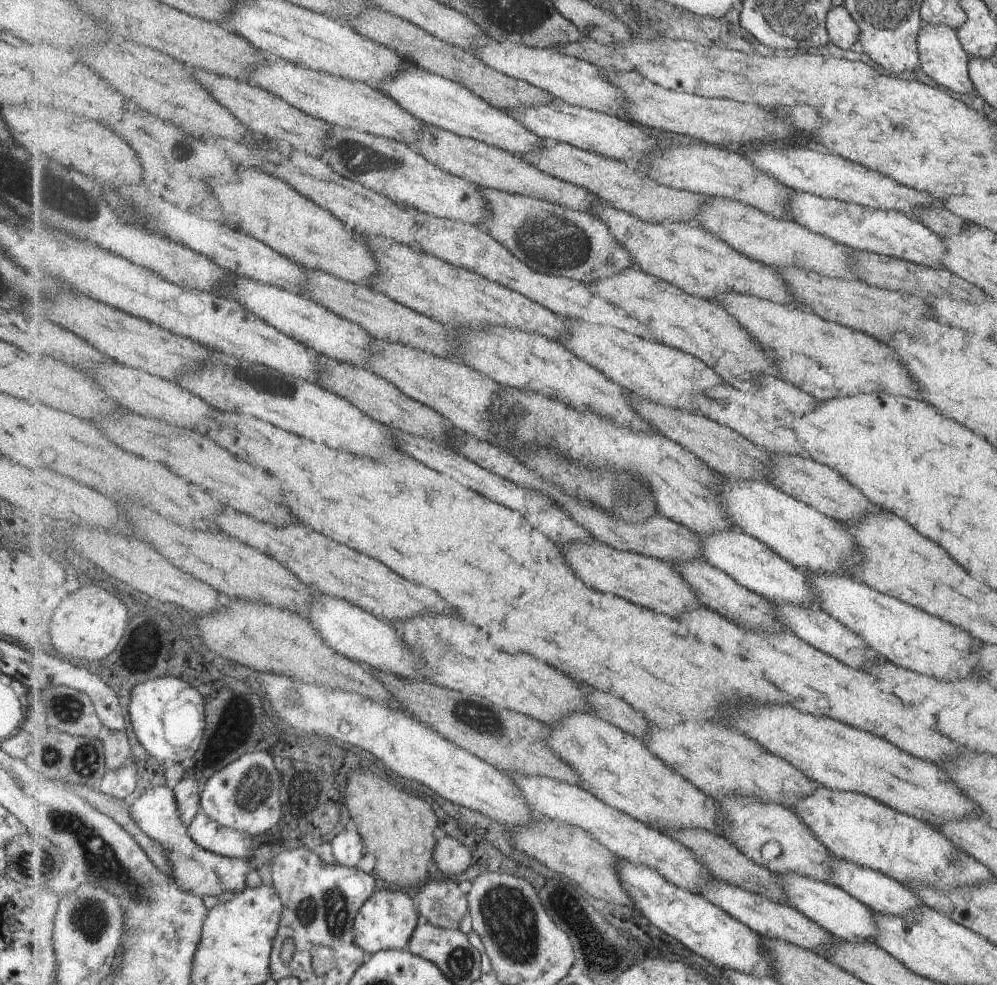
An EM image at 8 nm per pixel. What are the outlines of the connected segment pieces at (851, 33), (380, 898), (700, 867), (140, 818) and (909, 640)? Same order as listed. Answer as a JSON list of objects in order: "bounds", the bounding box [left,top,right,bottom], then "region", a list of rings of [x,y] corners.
[{"bounds":[826,5,861,50],"region":[[[844,5],[833,6],[826,16],[826,27],[831,42],[843,50],[860,49],[861,28],[851,18]]]},{"bounds":[354,890,418,957],"region":[[[379,890],[359,910],[354,924],[355,942],[369,957],[377,952],[391,949],[406,949],[418,928],[415,902],[407,892]]]},{"bounds":[511,773,717,895],"region":[[[513,773],[511,778],[515,780],[519,792],[525,796],[528,806],[542,817],[584,828],[599,842],[603,842],[619,859],[628,860],[633,864],[645,864],[657,870],[663,878],[667,878],[675,886],[698,895],[703,894],[703,888],[707,884],[717,880],[709,866],[685,844],[673,840],[666,833],[646,825],[634,816],[605,804],[583,786],[567,784],[567,781],[555,780],[554,777],[523,776],[523,773]]]},{"bounds":[129,785,253,896],"region":[[[167,785],[154,786],[141,794],[129,806],[131,818],[135,818],[141,830],[150,839],[165,846],[167,862],[171,864],[171,876],[181,890],[202,896],[218,896],[223,892],[243,892],[246,888],[247,874],[253,865],[246,859],[219,855],[196,844],[189,834],[188,827],[181,820],[174,788]]]},{"bounds":[807,574,979,680],"region":[[[807,574],[815,588],[815,600],[819,600],[817,607],[841,620],[853,633],[857,632],[861,638],[865,638],[867,645],[875,648],[882,660],[920,675],[939,676],[939,680],[965,678],[971,674],[973,664],[969,662],[969,650],[975,650],[979,642],[969,638],[959,626],[890,594],[880,593],[857,579],[835,574]]]}]

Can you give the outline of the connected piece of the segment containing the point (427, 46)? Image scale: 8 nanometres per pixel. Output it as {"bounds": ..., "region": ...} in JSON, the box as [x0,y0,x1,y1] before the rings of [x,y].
{"bounds":[350,8,555,112],"region":[[[381,8],[363,12],[359,18],[351,20],[350,26],[355,28],[357,32],[361,32],[363,36],[369,36],[369,38],[377,41],[378,44],[395,50],[408,65],[437,73],[449,80],[467,86],[477,96],[481,96],[489,104],[500,109],[517,112],[519,108],[547,106],[555,99],[555,96],[550,92],[541,90],[526,81],[505,74],[505,72],[495,70],[495,68],[481,61],[475,52],[441,41],[419,25],[402,19],[393,13],[383,11]]]}

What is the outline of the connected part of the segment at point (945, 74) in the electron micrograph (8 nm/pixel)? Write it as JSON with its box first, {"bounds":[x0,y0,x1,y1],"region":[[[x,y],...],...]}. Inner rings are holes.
{"bounds":[915,24,974,94],"region":[[[927,24],[918,33],[915,40],[918,47],[919,64],[921,70],[933,79],[938,86],[949,88],[955,94],[969,94],[974,90],[971,84],[969,73],[967,72],[967,64],[969,56],[962,48],[961,42],[958,40],[957,32],[943,25]]]}

